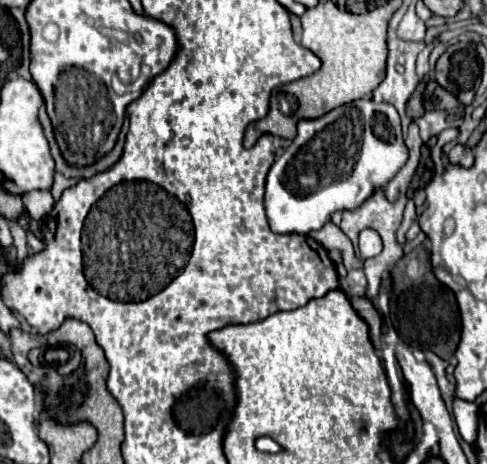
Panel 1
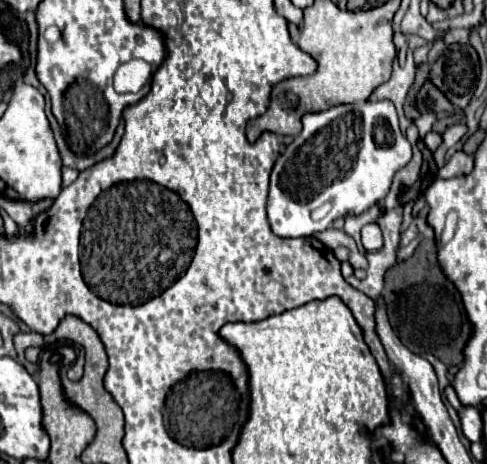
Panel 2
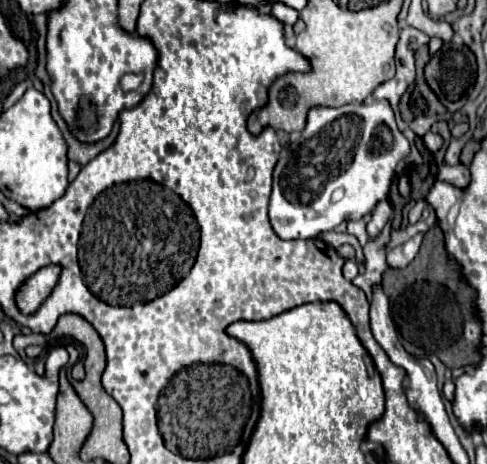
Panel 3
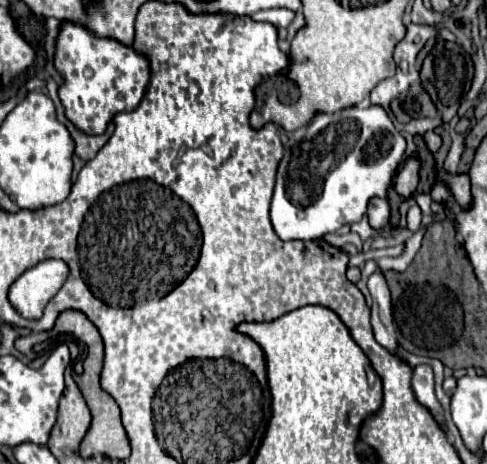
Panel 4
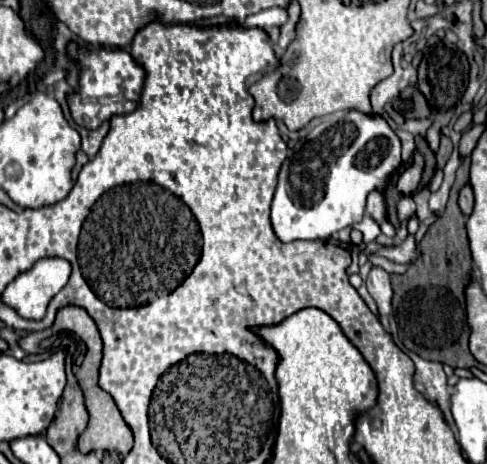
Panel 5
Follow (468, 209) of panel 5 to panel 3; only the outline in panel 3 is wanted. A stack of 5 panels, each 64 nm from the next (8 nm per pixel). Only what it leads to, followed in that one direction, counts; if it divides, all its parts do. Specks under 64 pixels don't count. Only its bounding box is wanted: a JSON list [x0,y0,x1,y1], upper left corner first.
[438,164,470,190]

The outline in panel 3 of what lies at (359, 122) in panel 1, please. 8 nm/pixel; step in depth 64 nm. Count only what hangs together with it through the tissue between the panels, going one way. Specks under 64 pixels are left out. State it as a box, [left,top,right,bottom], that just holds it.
[270,100,410,240]

